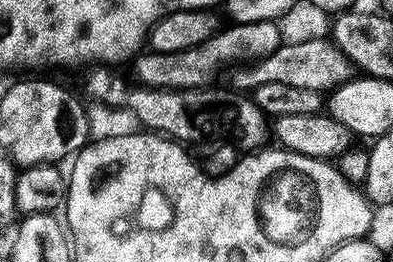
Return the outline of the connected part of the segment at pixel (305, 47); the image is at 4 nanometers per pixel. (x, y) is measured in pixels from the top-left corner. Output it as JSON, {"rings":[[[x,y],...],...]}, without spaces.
{"rings":[[[320,38],[302,44],[281,45],[267,58],[261,58],[258,63],[249,68],[239,69],[237,74],[236,86],[242,92],[252,92],[260,84],[272,84],[273,82],[292,84],[295,88],[312,89],[319,92],[333,92],[339,86],[343,86],[355,78],[356,67],[338,45],[326,38]]]}

